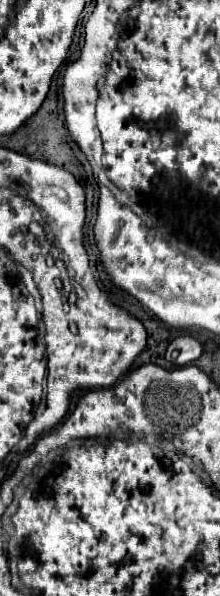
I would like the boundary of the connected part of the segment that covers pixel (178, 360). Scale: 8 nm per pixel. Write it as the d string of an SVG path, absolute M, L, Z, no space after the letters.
M188 335L176 337L166 349L166 361L176 367L190 365L200 355L202 355L202 345L194 337L188 337Z

